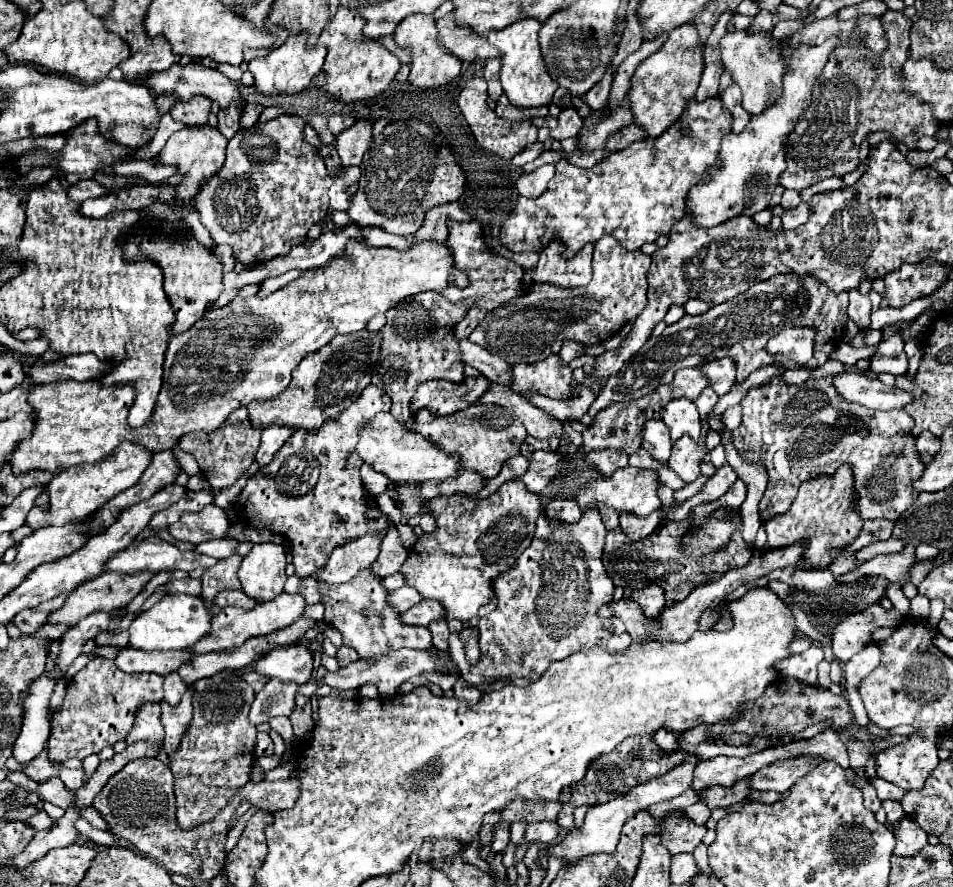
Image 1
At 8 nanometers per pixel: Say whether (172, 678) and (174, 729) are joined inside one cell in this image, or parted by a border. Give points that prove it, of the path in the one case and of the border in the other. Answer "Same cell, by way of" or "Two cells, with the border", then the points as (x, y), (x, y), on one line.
Two cells, with the border (163, 700), (169, 703), (171, 707), (176, 707), (181, 702), (183, 695), (188, 691), (188, 686)

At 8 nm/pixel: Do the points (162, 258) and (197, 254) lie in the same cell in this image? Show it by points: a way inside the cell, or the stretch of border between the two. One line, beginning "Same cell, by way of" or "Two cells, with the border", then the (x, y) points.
Same cell, by way of (180, 258)

